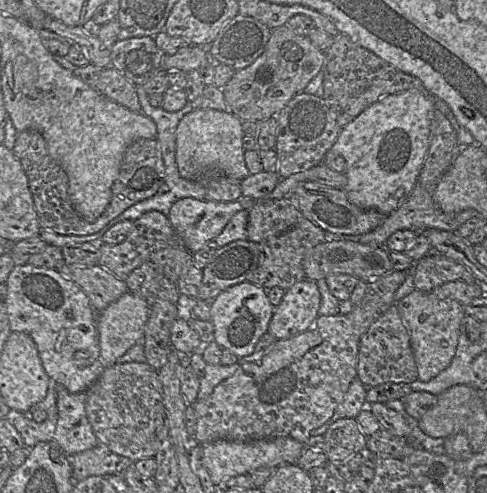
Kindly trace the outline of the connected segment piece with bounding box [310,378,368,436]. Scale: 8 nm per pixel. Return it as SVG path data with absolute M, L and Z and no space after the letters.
M354 378L345 393L343 401L339 404L332 417L319 428L312 430L310 436L324 435L327 429L338 419L356 418L367 406L367 391L368 388L361 380Z

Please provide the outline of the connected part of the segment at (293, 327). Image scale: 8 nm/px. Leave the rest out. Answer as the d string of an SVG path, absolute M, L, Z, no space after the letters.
M303 279L285 290L268 325L276 340L289 339L307 331L319 316L321 294L316 281Z

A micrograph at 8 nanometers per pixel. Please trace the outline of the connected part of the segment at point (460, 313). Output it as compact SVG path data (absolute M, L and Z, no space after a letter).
M414 290L397 302L399 313L409 332L418 379L428 382L446 369L458 347L461 323L465 317L463 305L453 299L439 299L433 292Z

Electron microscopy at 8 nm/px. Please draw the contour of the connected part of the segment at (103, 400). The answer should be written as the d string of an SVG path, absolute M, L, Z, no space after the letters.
M117 362L105 368L86 393L86 414L99 445L133 462L154 458L160 447L159 429L165 422L163 389L156 369L147 362Z

